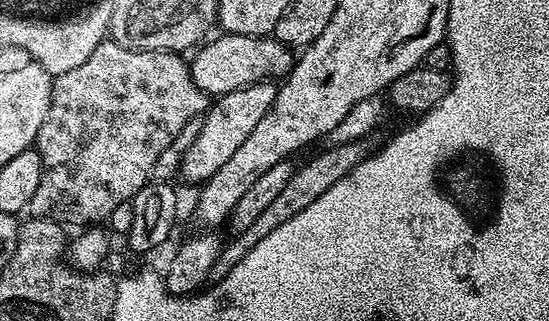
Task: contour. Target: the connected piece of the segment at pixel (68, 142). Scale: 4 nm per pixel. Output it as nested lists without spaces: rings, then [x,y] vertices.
[[[108,38],[97,46],[86,62],[82,62],[82,66],[74,66],[74,70],[66,70],[66,74],[53,79],[50,110],[46,110],[46,122],[42,122],[42,130],[38,130],[34,145],[44,169],[42,182],[26,209],[29,217],[55,220],[65,226],[96,226],[107,221],[119,205],[131,201],[142,186],[150,183],[154,162],[158,162],[162,150],[178,138],[182,126],[186,126],[190,118],[203,116],[208,111],[209,96],[190,82],[178,85],[176,92],[169,96],[156,92],[152,100],[148,100],[148,60],[152,63],[153,74],[162,75],[165,53],[138,54]]]

